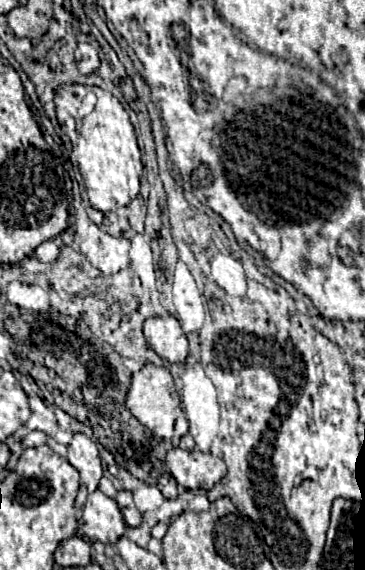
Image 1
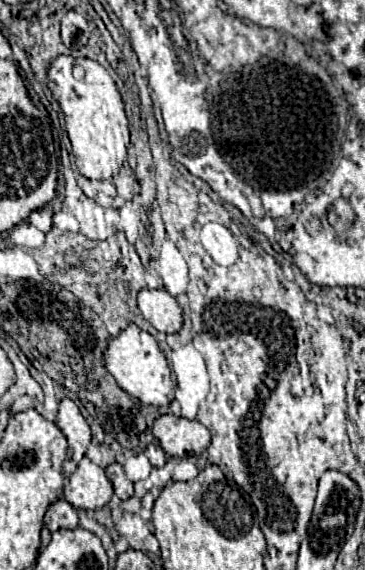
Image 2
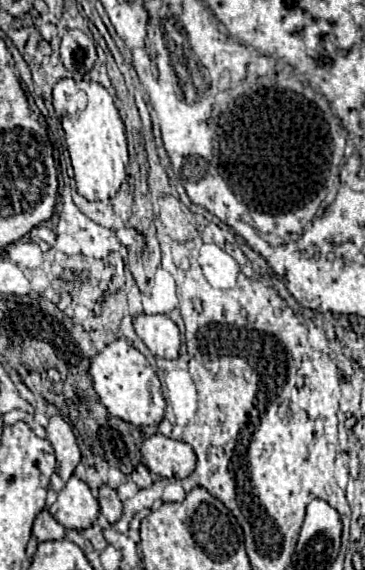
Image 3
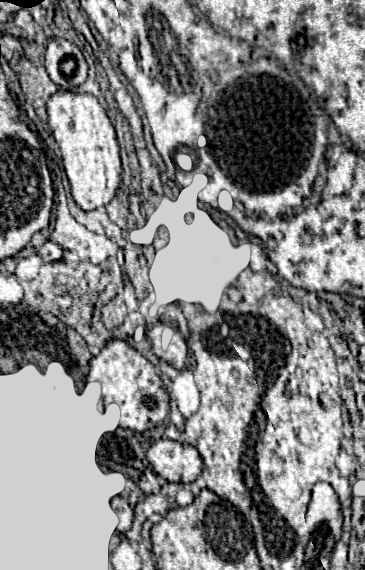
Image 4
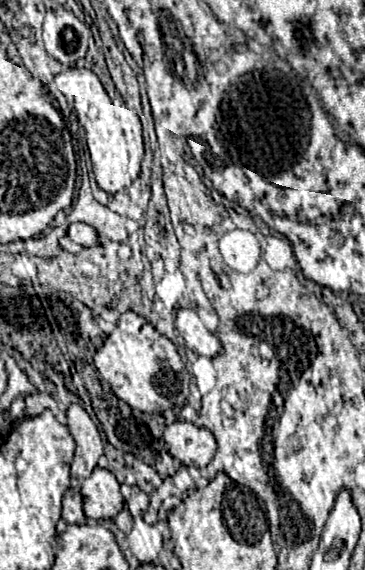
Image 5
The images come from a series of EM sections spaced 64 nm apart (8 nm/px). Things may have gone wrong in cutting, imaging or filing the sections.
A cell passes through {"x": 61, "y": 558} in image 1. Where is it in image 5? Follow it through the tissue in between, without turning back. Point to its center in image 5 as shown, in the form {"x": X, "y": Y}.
{"x": 73, "y": 513}

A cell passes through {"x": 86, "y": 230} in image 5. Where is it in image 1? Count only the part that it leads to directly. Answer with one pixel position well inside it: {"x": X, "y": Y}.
{"x": 50, "y": 252}

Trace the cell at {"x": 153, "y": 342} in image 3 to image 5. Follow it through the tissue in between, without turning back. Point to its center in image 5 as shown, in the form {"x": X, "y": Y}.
{"x": 198, "y": 338}

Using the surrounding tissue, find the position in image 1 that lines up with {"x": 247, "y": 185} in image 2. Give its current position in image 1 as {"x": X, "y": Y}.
{"x": 260, "y": 218}

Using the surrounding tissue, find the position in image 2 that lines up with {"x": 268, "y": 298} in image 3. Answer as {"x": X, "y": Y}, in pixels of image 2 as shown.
{"x": 274, "y": 275}

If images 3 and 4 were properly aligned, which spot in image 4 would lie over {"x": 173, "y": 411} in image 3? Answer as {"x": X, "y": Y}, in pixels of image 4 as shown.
{"x": 178, "y": 414}

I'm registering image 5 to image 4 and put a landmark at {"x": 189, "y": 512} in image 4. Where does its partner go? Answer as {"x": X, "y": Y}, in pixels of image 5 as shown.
{"x": 205, "y": 493}

